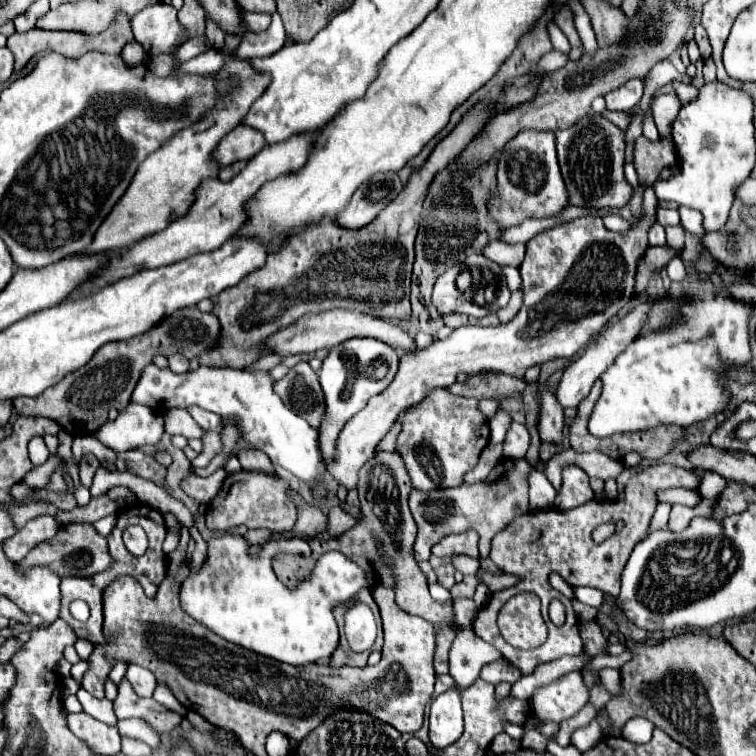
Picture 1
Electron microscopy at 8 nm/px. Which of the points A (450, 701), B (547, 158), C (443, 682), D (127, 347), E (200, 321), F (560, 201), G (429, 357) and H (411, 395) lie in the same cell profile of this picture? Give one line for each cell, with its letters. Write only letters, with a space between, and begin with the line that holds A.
A
B F
C
D E
G H

